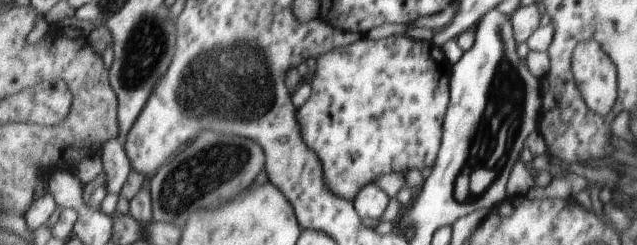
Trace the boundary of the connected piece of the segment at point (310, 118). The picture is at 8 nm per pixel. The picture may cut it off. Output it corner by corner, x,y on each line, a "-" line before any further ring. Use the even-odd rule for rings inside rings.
392,36
388,39
370,40
368,37
362,39
360,43
354,43
350,47
340,47
332,53
326,53
320,61
318,61
318,75
314,79
314,91
312,97
308,99
308,103
304,105
302,113
300,113
300,121
304,125
301,129
308,135
304,135
307,144
320,156
323,161
323,170
325,171
325,180
327,186
340,197
354,201
359,195
362,188
368,184
372,184
375,179
388,175
388,173
406,173
410,169
426,169
426,167
434,167
436,157
439,157
443,143
444,122
447,117
447,109
451,105
451,77
453,64
446,59
444,51
437,46
434,41
425,42
424,40
413,39
408,36

